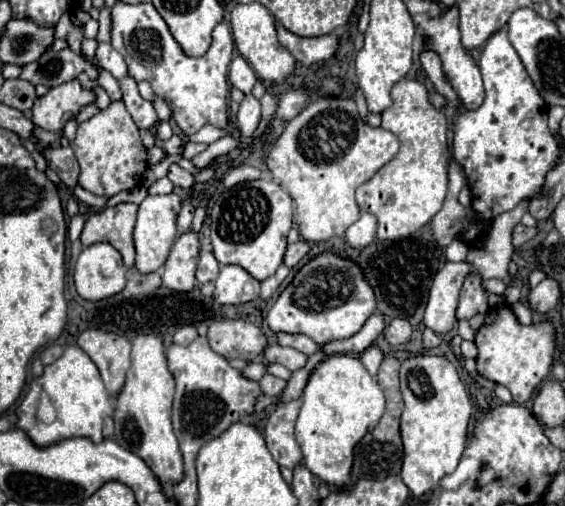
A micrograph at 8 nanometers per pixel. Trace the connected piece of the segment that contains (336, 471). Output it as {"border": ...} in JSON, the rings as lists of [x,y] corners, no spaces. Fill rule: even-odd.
{"border":[[[330,355],[310,375],[304,393],[302,409],[296,423],[296,439],[300,443],[304,465],[322,483],[344,489],[352,483],[352,459],[356,443],[376,427],[384,415],[384,391],[376,379],[364,369],[358,357]]]}

